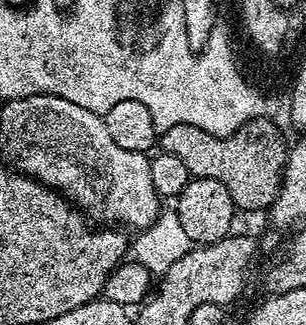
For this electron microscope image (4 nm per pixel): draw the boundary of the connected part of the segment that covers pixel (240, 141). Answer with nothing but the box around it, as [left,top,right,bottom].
[158,117,289,210]

